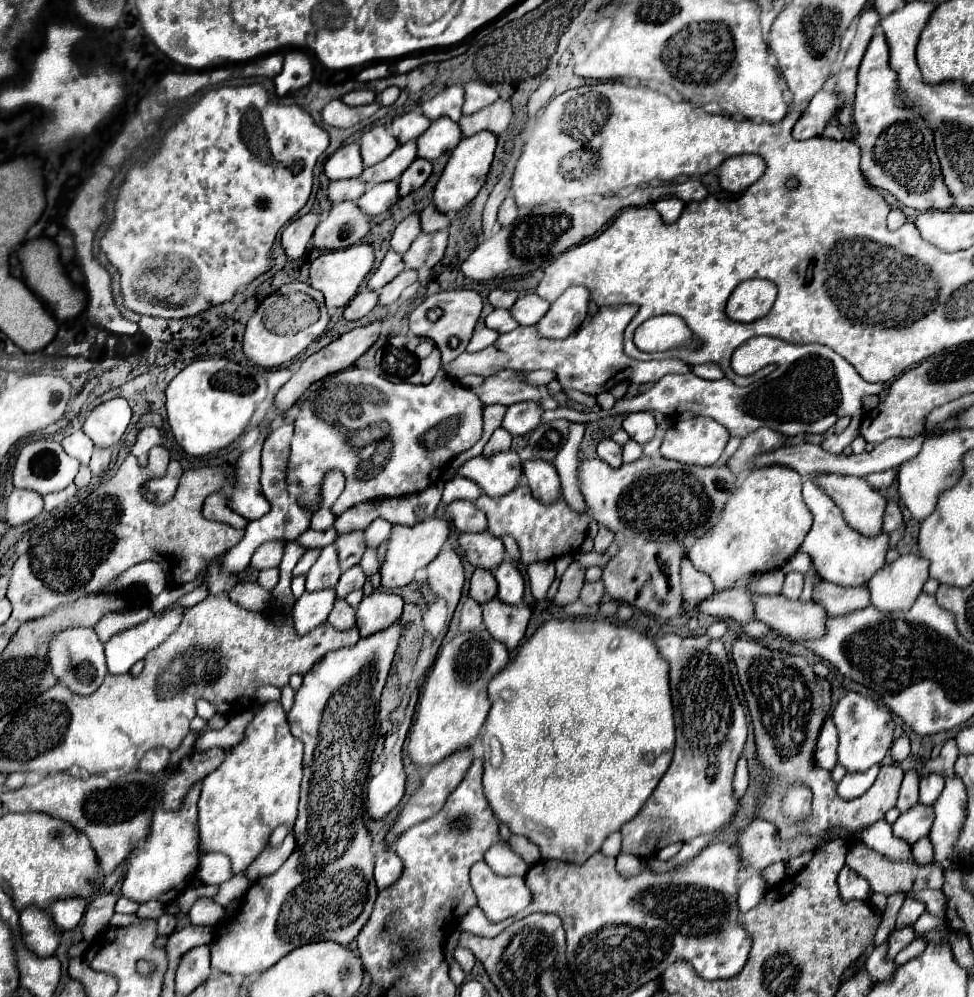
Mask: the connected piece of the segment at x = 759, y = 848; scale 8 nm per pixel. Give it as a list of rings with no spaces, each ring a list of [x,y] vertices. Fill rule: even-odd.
[[[752,821],[746,829],[738,833],[736,851],[740,855],[740,863],[744,869],[762,871],[770,863],[788,861],[790,855],[798,855],[800,851],[814,845],[814,839],[808,835],[796,837],[792,843],[782,843],[774,823],[768,821]]]

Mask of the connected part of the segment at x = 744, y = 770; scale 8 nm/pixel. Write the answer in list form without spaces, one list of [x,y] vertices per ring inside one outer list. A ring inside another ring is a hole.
[[[742,757],[738,761],[738,767],[736,767],[736,777],[734,777],[734,791],[742,797],[744,791],[748,787],[748,765],[746,765],[746,757]]]

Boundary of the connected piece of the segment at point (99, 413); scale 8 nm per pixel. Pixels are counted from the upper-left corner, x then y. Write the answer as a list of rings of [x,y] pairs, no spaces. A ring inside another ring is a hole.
[[[114,397],[110,401],[100,403],[88,415],[82,431],[94,441],[96,447],[110,447],[122,439],[130,419],[132,419],[132,411],[126,399]]]

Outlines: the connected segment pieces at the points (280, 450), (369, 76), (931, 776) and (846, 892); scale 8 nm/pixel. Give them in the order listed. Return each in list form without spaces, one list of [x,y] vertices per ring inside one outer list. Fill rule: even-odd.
[[[284,423],[280,427],[276,427],[270,437],[266,437],[264,441],[264,449],[262,449],[262,477],[260,477],[260,485],[262,485],[262,493],[270,503],[270,511],[266,517],[262,517],[260,521],[250,521],[244,533],[244,539],[232,547],[230,551],[224,553],[224,569],[238,575],[242,573],[248,565],[250,565],[250,555],[266,541],[274,541],[274,539],[282,539],[282,541],[296,541],[298,535],[302,535],[304,531],[310,529],[310,519],[312,519],[312,511],[310,507],[302,507],[296,503],[296,499],[286,491],[286,461],[290,457],[290,441],[292,441],[294,429],[292,425]]]
[[[374,63],[374,65],[364,67],[364,69],[358,73],[358,81],[374,81],[374,79],[386,77],[388,71],[390,71],[390,69],[388,69],[386,63]]]
[[[928,773],[920,779],[920,803],[934,805],[938,795],[944,789],[944,779],[938,773]]]
[[[848,865],[839,872],[837,884],[842,901],[868,900],[871,897],[868,881]]]

